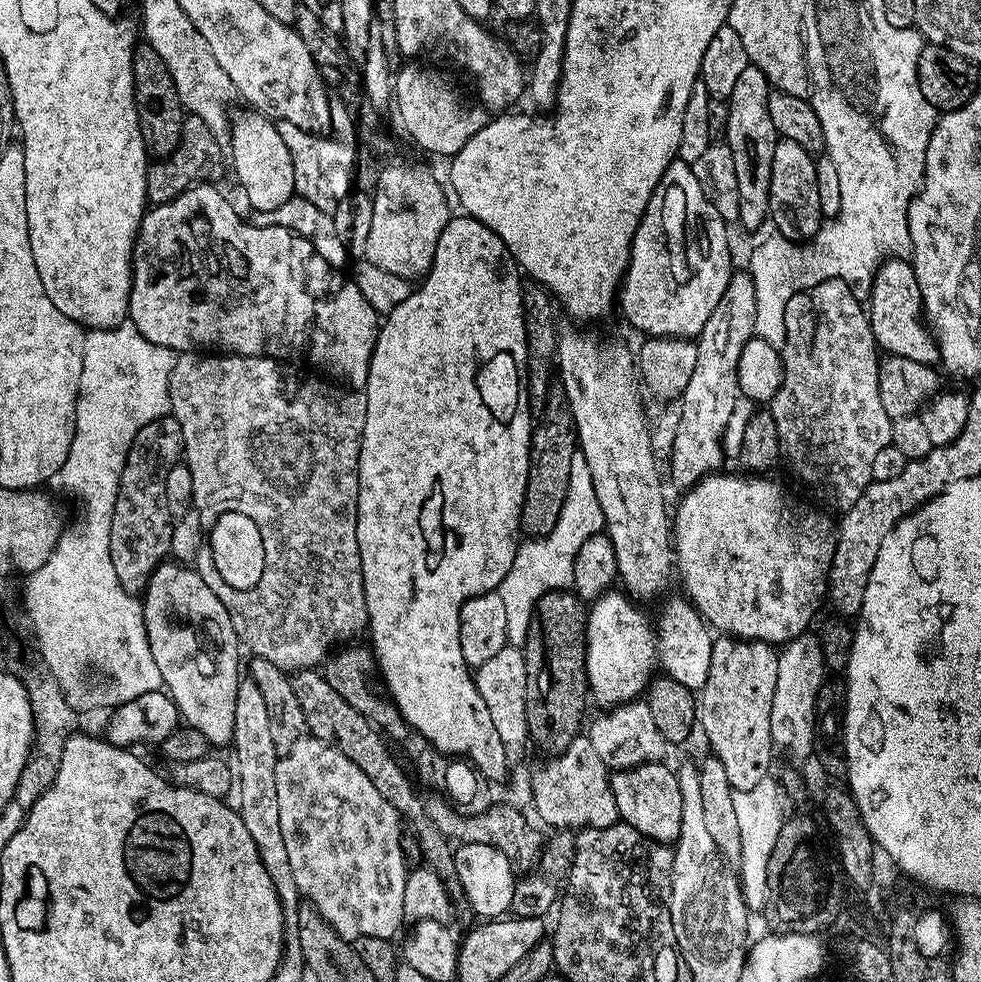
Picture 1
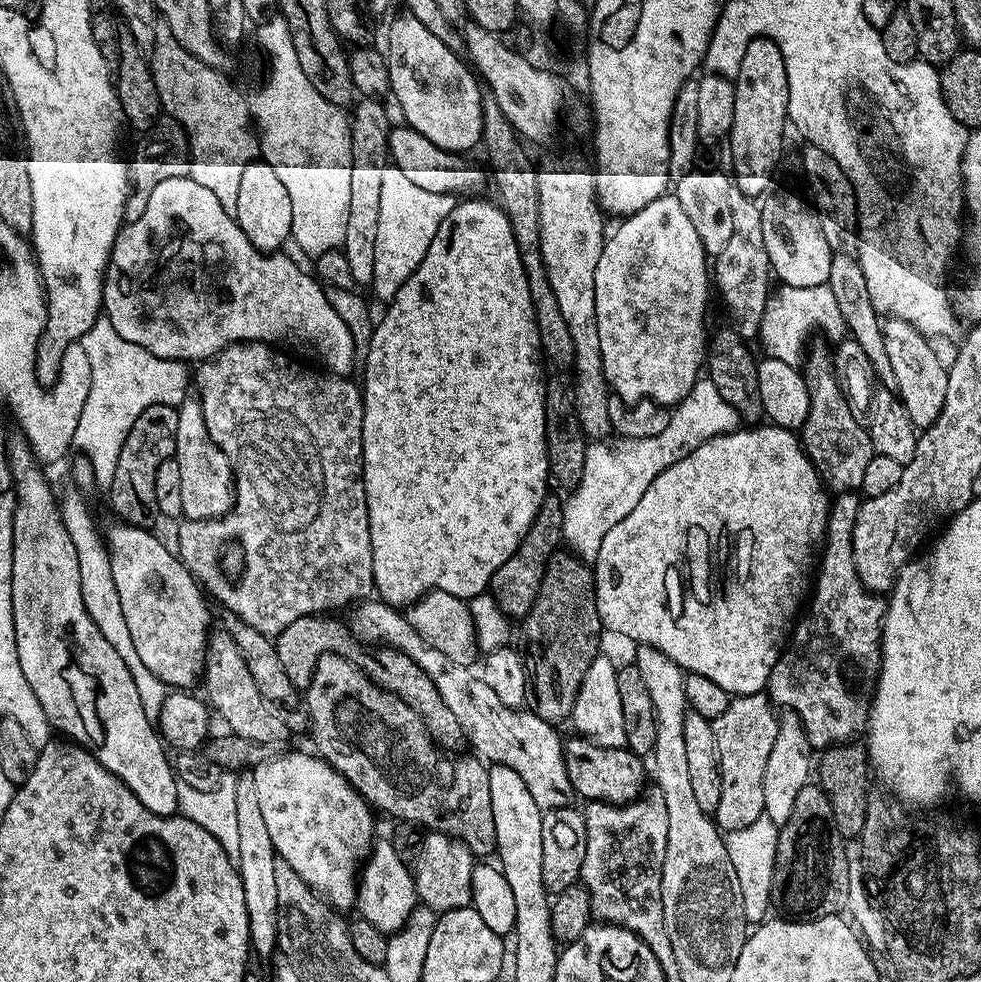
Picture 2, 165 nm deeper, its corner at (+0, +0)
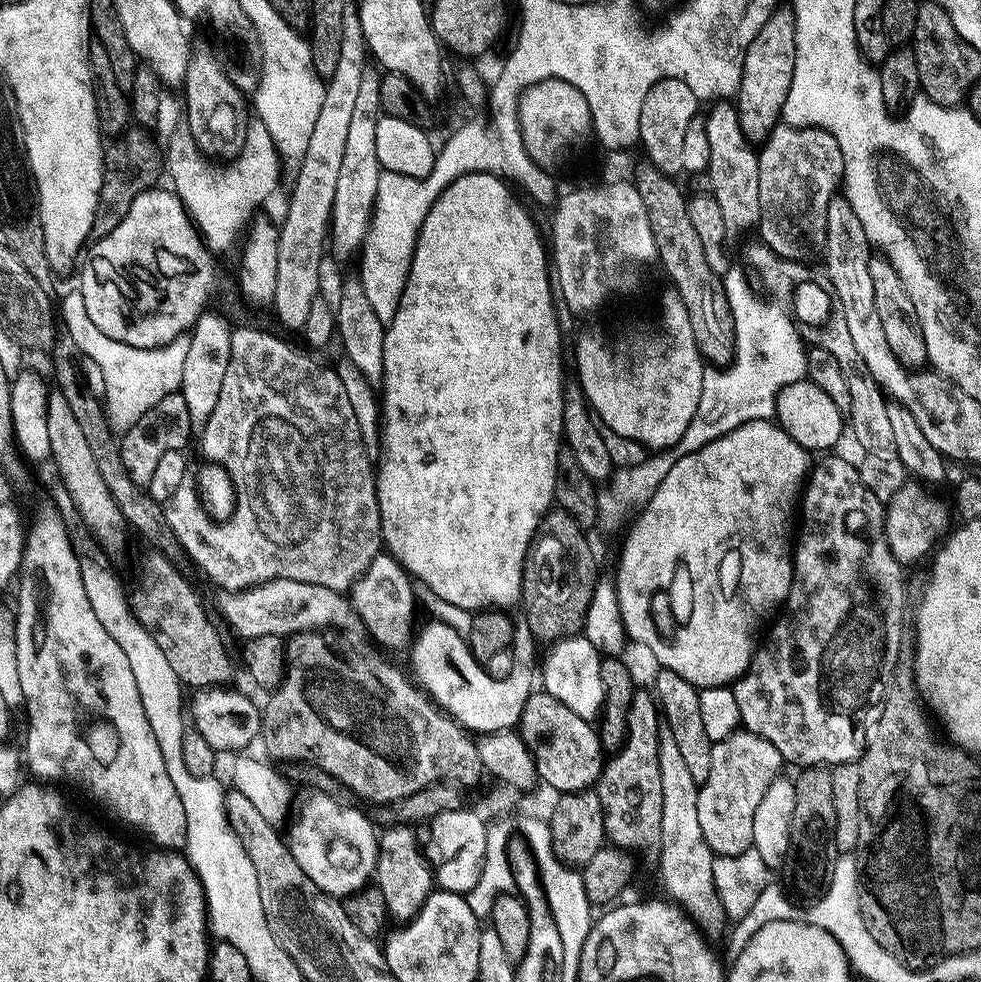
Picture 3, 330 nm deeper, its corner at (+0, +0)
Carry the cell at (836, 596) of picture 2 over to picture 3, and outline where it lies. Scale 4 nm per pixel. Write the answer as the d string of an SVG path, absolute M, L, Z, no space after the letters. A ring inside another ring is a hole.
M828 454L817 459L820 460L817 464L815 461L802 488L802 503L798 508L798 535L794 540L792 558L792 588L788 592L788 598L782 605L782 611L775 617L774 623L767 629L768 637L766 632L763 639L759 641L756 653L752 655L752 664L732 688L734 698L738 698L741 725L747 731L758 734L776 745L778 754L782 754L782 758L789 765L792 763L798 764L797 766L835 766L859 761L864 755L868 726L884 702L886 685L891 681L892 673L896 670L896 662L902 655L900 639L904 636L905 569L894 558L884 537L885 505L874 494L870 494L870 490L866 490L860 477L860 469L855 463L851 464L840 456L832 455L836 454Z

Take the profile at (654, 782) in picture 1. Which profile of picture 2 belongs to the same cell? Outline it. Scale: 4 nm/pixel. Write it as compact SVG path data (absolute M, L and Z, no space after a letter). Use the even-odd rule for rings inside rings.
M591 738L575 739L564 744L564 762L568 765L568 777L577 797L585 796L585 801L588 802L622 805L641 795L645 787L645 761L641 757L629 751L627 747L604 748Z

